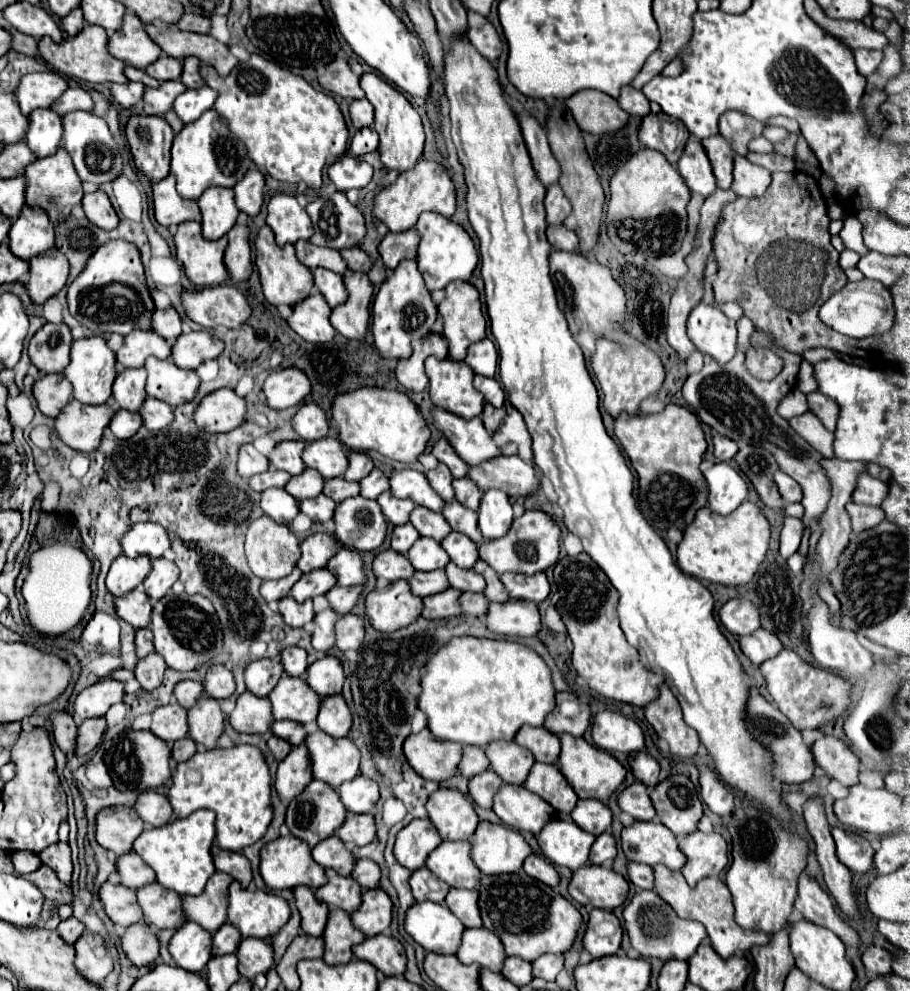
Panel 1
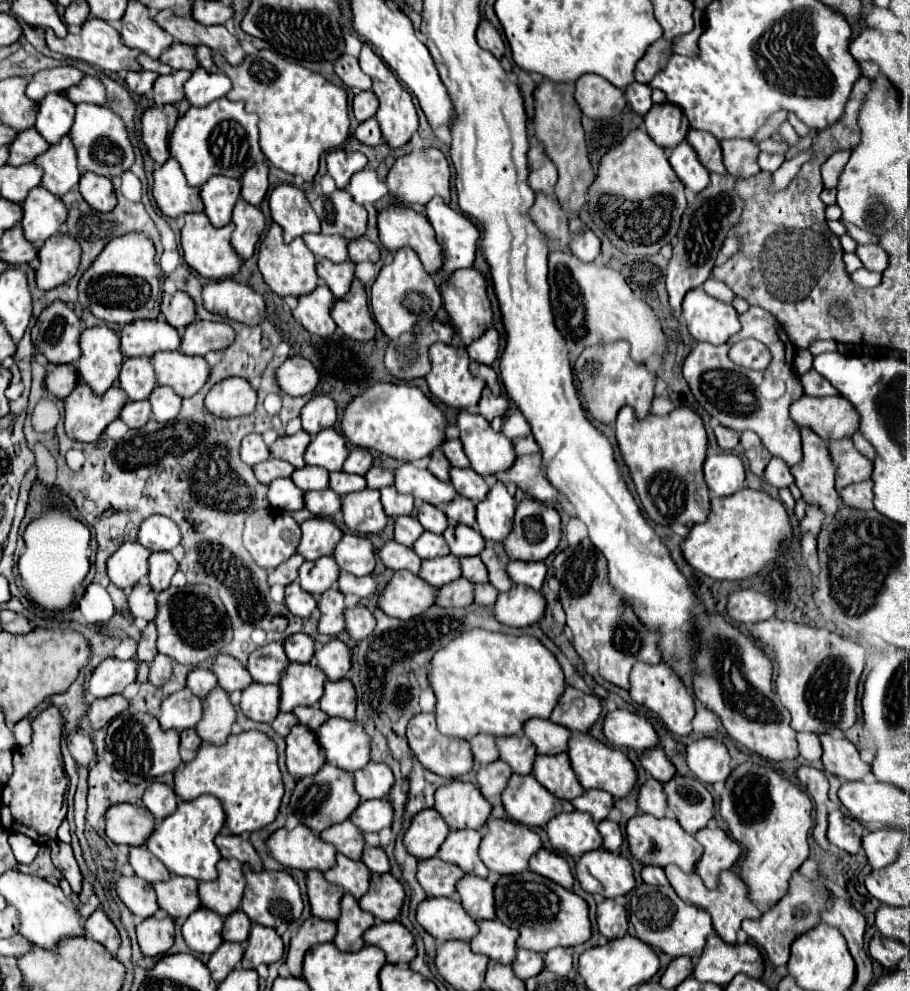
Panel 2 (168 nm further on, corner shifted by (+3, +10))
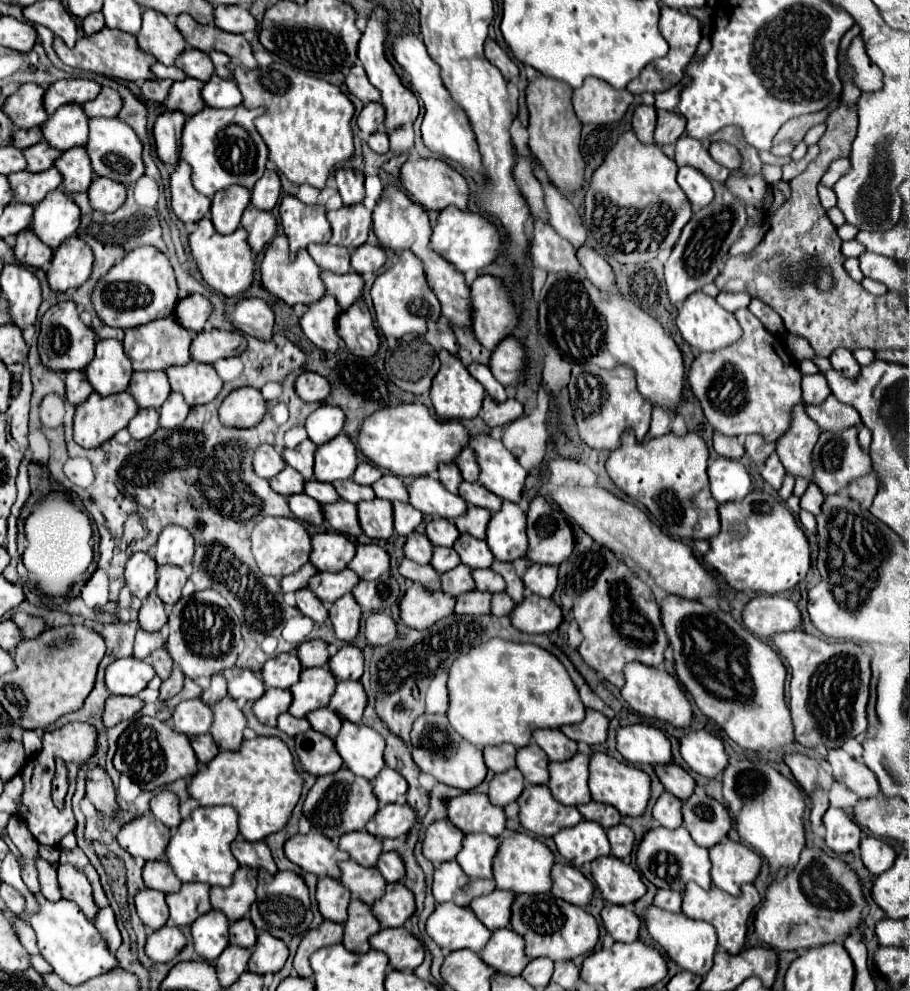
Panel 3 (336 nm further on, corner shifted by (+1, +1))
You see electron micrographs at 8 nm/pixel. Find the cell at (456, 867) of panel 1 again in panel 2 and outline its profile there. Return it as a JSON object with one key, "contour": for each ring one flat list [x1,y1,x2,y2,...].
{"contour":[[452,831,444,845,438,851,438,857,458,865,464,873,474,873,478,877,488,877,488,867,482,863,478,855,478,845,482,841,480,831]]}

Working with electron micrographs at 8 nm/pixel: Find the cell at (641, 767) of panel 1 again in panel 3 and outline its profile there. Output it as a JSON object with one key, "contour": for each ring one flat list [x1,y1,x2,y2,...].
{"contour":[[668,762,668,764,656,764,654,772,658,776,658,780,662,782,662,786,666,788,666,792,672,792,676,798,684,800,692,796,692,790,696,786,694,778,688,776,688,772,684,772,678,764]]}

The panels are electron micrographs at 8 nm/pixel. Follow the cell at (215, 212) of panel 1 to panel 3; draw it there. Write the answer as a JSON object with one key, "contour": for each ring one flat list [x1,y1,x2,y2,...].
{"contour":[[230,186,212,198,212,224,220,234,232,234,240,226,244,208,250,204,250,192,242,186]]}

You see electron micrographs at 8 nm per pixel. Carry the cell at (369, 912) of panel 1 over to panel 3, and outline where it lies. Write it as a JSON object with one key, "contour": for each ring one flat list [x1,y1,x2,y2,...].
{"contour":[[400,882,386,884,384,896,372,904,372,914,382,928,398,928,414,914,414,894]]}

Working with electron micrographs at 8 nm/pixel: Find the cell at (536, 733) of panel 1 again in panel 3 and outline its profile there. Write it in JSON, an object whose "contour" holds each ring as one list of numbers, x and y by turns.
{"contour":[[536,730,532,734,532,742,536,742,548,756,550,762,564,762,576,754,576,742,566,738,560,730]]}

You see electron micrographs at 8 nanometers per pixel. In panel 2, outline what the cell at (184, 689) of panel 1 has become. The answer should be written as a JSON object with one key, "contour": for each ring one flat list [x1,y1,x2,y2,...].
{"contour":[[192,669,188,673,188,679,186,679,186,687,198,695,200,699,204,699,214,687,218,685,218,679,214,677,214,673,210,669]]}

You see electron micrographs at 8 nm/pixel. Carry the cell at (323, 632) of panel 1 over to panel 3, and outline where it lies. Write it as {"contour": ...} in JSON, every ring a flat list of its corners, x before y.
{"contour":[[344,594,330,606,330,622,338,640,350,642,358,634,360,614,360,606,356,606,356,600,350,594]]}

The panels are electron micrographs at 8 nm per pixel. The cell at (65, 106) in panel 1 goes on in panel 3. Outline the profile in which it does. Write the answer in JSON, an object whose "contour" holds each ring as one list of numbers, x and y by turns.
{"contour":[[102,88,100,94,90,100,90,102,84,102,82,104,84,112,88,116,106,116,106,118,112,118,120,112,122,108,122,100,120,100,120,94,112,88]]}

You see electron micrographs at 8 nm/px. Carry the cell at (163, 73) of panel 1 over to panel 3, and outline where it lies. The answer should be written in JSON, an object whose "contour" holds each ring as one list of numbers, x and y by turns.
{"contour":[[186,48,178,56,176,66,180,70,184,70,186,76,192,76,192,78,202,80,202,82,208,82,208,78,214,74,214,66,212,66,210,56,200,52,200,50,194,50,194,48]]}

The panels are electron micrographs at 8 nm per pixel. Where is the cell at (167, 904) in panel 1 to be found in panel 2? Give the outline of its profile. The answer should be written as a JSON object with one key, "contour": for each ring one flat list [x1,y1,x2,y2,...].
{"contour":[[172,877,170,881,154,883,158,905,174,919,186,919,200,907,198,881,190,877]]}

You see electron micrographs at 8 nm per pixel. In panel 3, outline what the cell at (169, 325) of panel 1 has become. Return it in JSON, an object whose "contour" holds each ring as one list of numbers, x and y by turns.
{"contour":[[192,294,192,296,178,302,174,318,186,330,200,332,206,326,206,320,208,320,210,312,212,312,212,304,204,296]]}

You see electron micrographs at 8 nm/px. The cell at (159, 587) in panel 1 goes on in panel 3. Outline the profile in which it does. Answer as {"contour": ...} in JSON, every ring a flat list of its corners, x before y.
{"contour":[[158,566,158,584,156,584,156,594,166,606,172,606,180,598,180,590,186,582,186,574,182,572,180,566]]}

